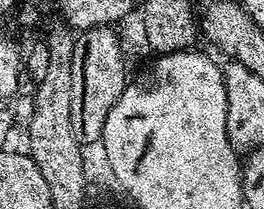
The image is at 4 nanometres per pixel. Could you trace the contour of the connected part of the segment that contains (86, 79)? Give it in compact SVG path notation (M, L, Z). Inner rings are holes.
M95 25L92 29L85 29L75 38L76 46L73 55L73 95L72 119L74 135L84 147L97 144L102 131L106 127L106 115L110 115L110 107L118 103L126 84L124 77L124 49L120 46L120 37L115 28L106 25Z

